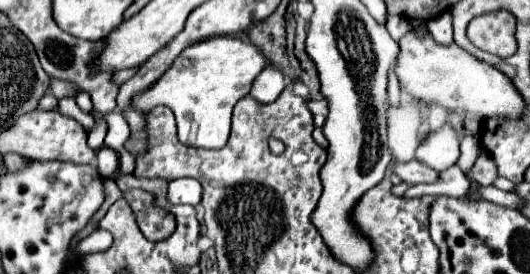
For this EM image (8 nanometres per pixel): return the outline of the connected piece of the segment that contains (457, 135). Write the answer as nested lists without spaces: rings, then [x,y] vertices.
[[[464,118],[462,130],[456,130],[450,124],[440,126],[438,130],[430,132],[426,140],[418,146],[416,158],[436,172],[444,172],[446,168],[454,166],[460,156],[460,142],[466,134],[474,136],[480,128],[480,122],[476,118]]]

